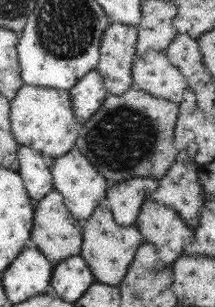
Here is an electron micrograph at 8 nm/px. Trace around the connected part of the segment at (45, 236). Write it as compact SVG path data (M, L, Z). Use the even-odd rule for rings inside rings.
M56 189L46 194L43 200L35 201L31 244L54 264L66 258L80 255L83 242L83 224L77 220L65 204L63 195Z

